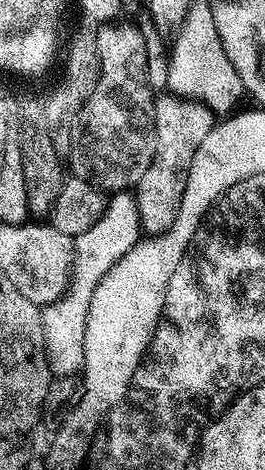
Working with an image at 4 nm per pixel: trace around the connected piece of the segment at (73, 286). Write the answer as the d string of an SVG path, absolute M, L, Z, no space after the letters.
M126 190L107 203L101 219L84 230L84 234L74 237L74 266L70 274L70 287L66 295L42 308L46 357L54 376L73 376L83 371L84 330L92 294L104 274L108 274L108 270L112 270L112 266L120 262L120 258L124 258L124 254L128 254L128 250L132 250L139 239L138 202Z

